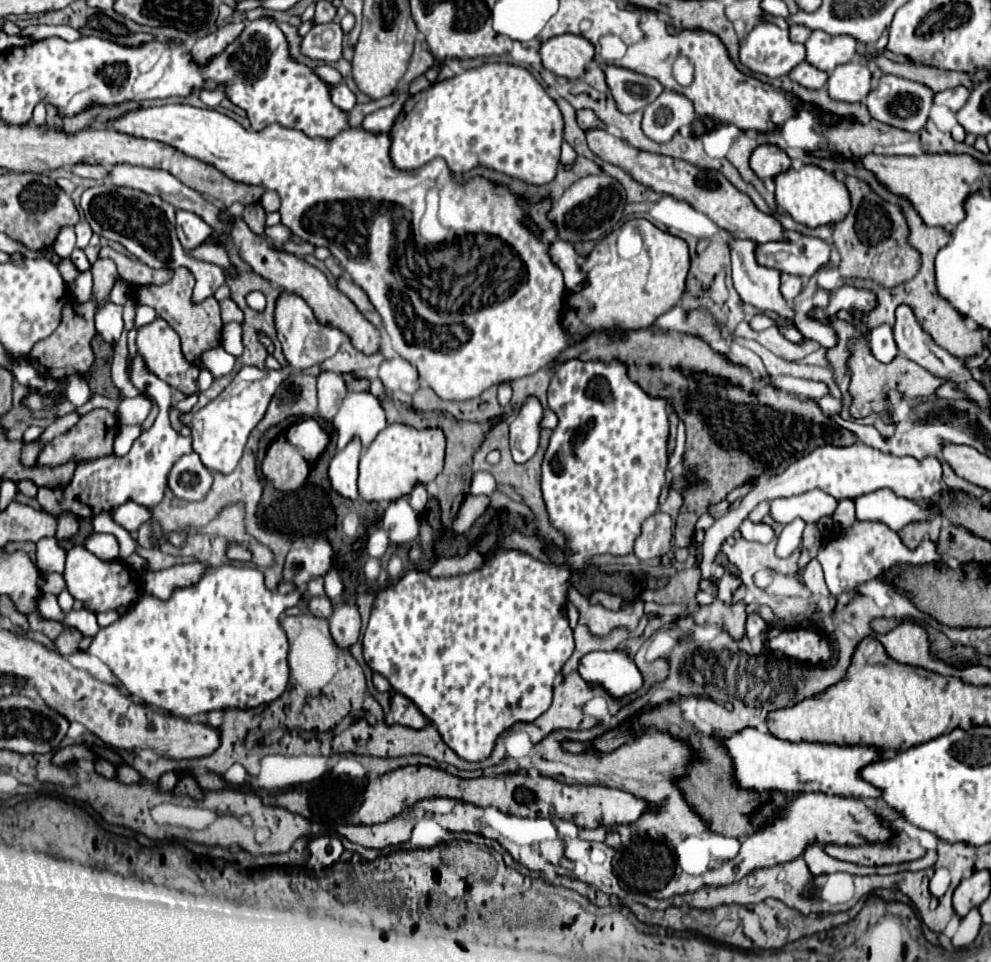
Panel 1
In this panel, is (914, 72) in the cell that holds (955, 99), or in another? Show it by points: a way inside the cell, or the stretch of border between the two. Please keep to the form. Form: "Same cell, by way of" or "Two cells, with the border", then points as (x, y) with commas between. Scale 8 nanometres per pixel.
Two cells, with the border (935, 93), (944, 92), (945, 90), (950, 90), (953, 88), (958, 88), (959, 86), (964, 86), (965, 88), (968, 88), (970, 91)

